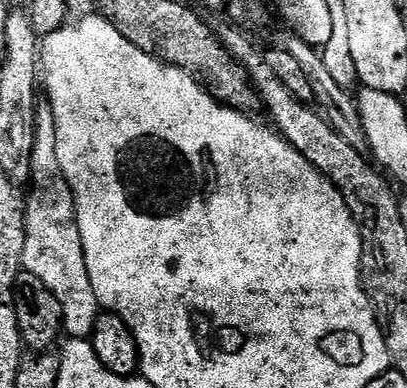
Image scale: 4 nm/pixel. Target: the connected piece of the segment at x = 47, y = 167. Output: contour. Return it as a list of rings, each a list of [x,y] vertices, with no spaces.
[[[42,99],[38,103],[36,115],[36,139],[32,147],[30,160],[30,179],[28,190],[30,198],[25,198],[24,212],[26,214],[26,238],[24,239],[24,255],[22,269],[36,275],[52,295],[56,295],[60,307],[64,311],[62,327],[65,336],[70,339],[90,339],[94,336],[94,328],[98,322],[100,306],[96,299],[96,291],[92,291],[92,279],[88,279],[88,263],[84,259],[84,247],[80,239],[78,212],[74,209],[74,193],[62,173],[60,161],[56,159],[56,123],[52,115],[50,102]]]

